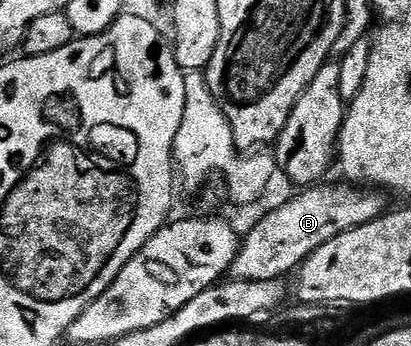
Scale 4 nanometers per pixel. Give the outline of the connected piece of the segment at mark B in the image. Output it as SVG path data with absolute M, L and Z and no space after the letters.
M316 184L311 188L299 191L297 198L281 204L277 210L269 212L265 218L260 218L252 226L252 231L243 235L238 256L234 256L234 264L230 271L231 277L238 282L257 282L258 280L284 280L293 272L300 269L300 265L310 257L315 250L322 248L326 240L334 240L342 232L358 228L367 222L373 222L385 213L385 195L376 188L361 188L356 184L343 184L344 186L324 186Z

